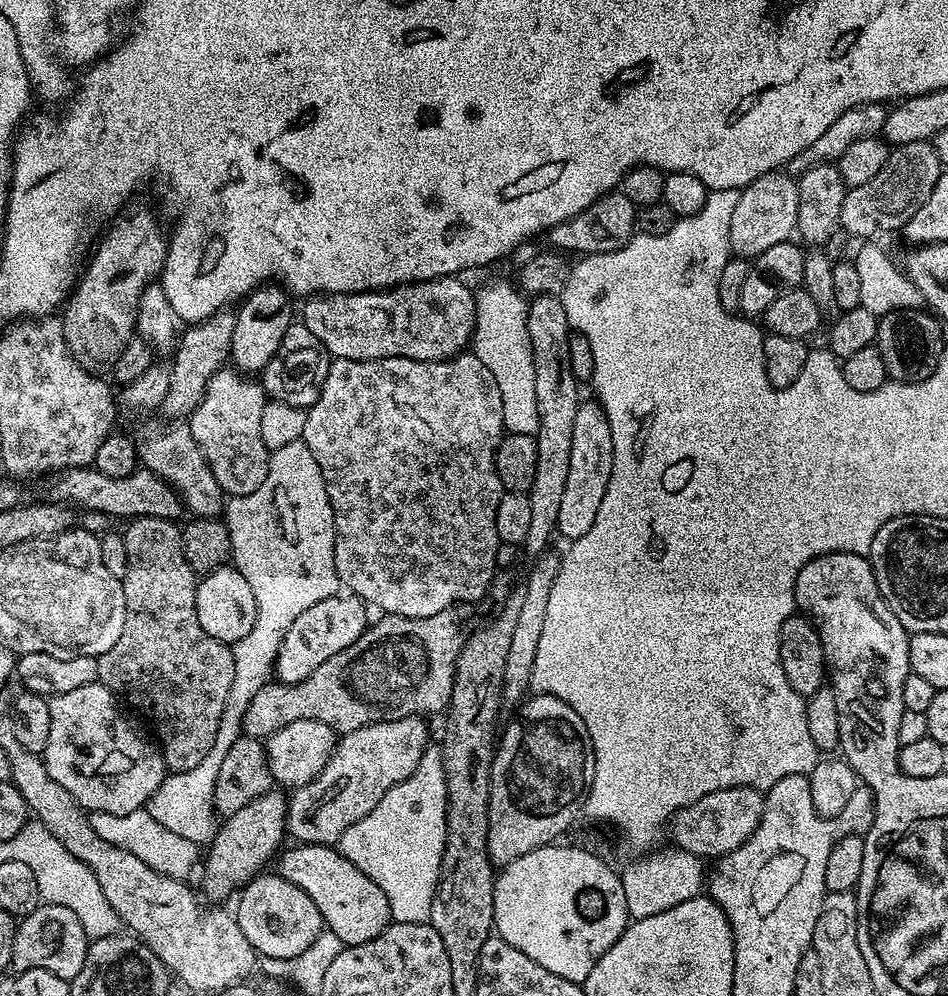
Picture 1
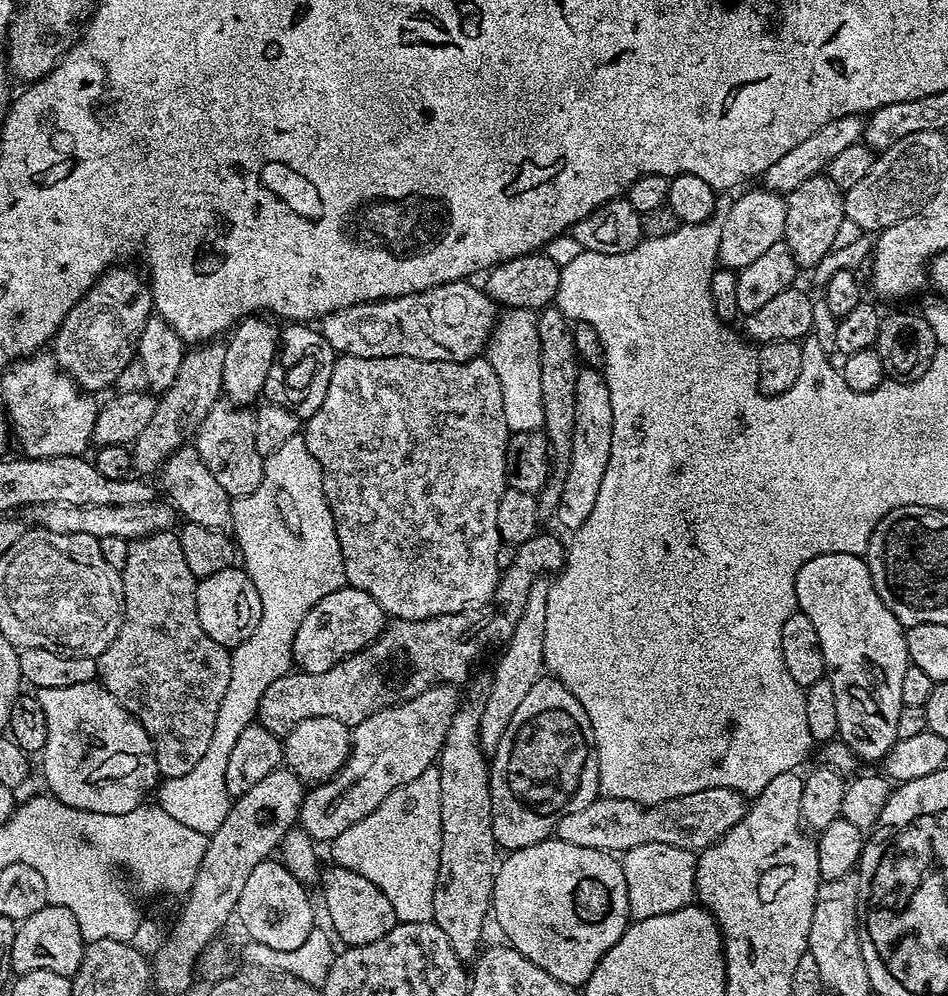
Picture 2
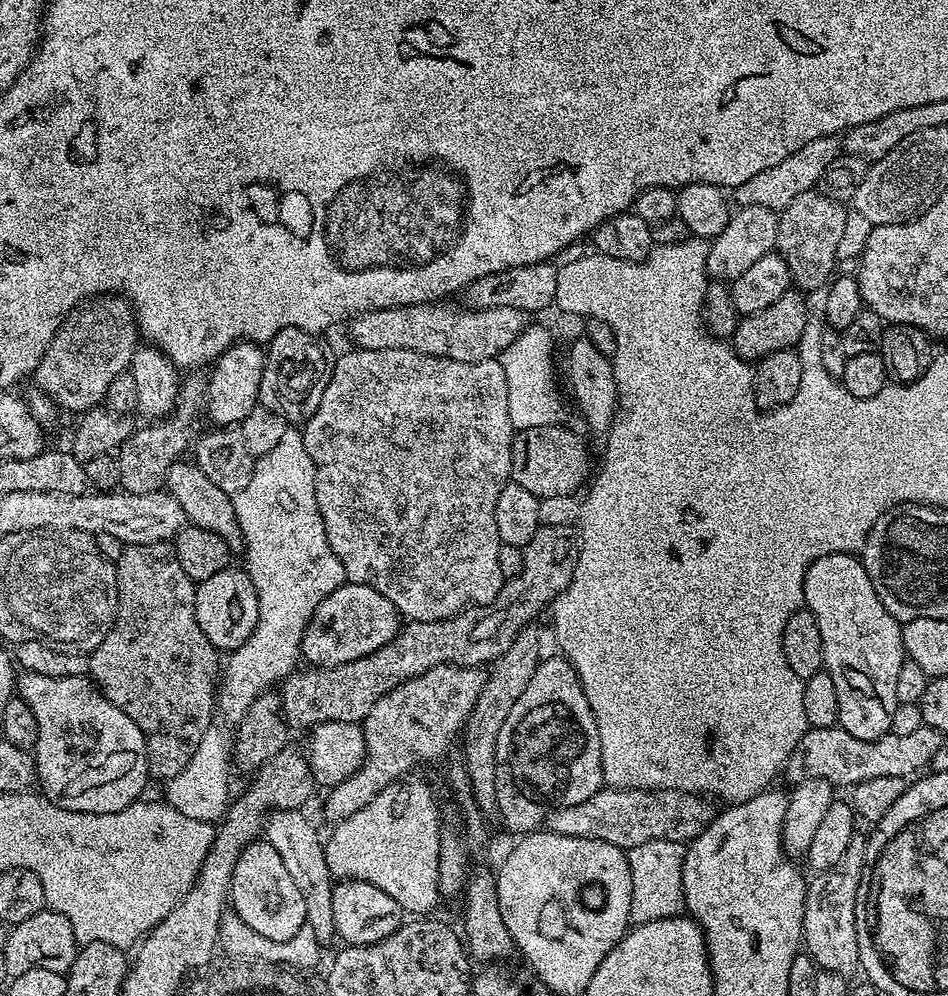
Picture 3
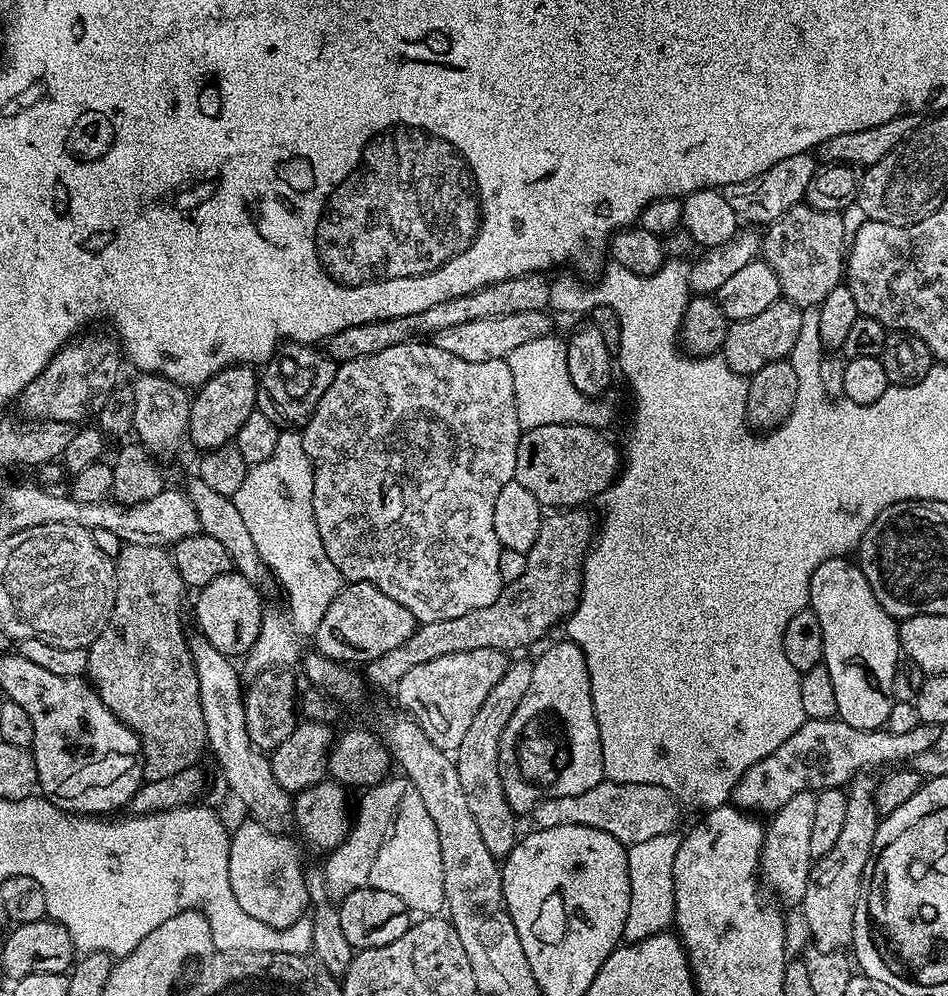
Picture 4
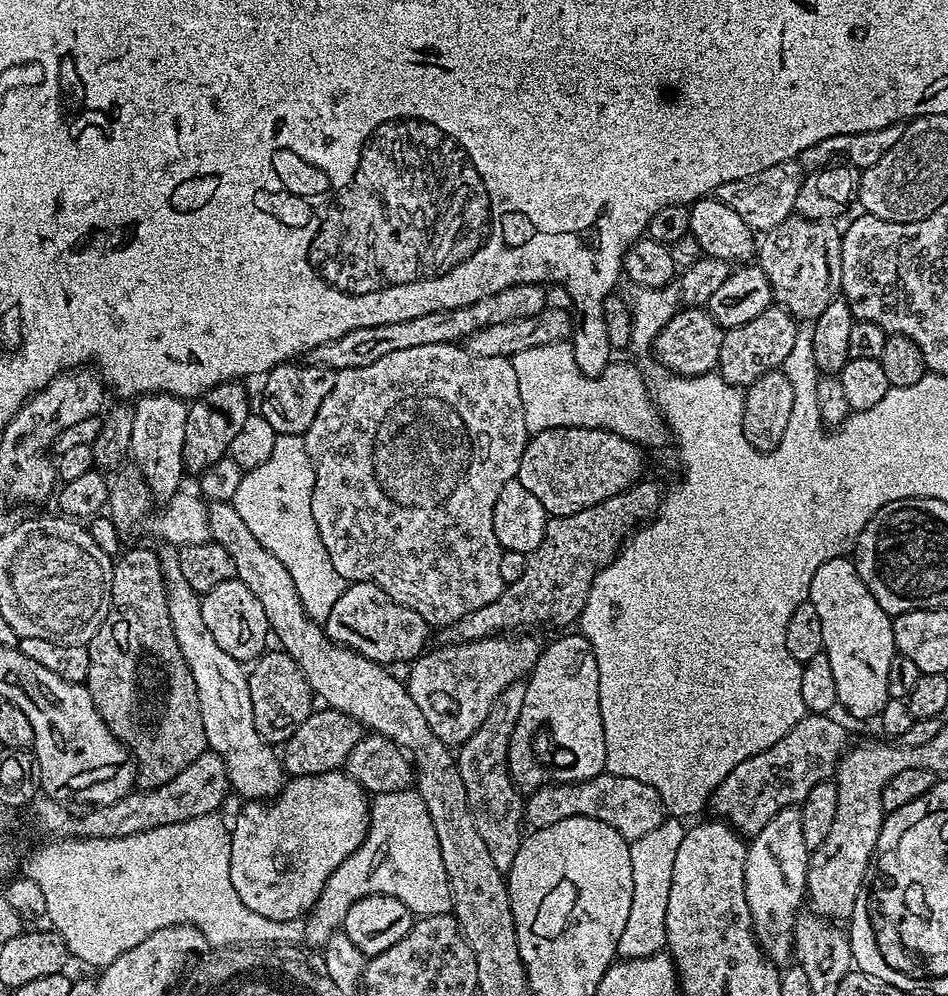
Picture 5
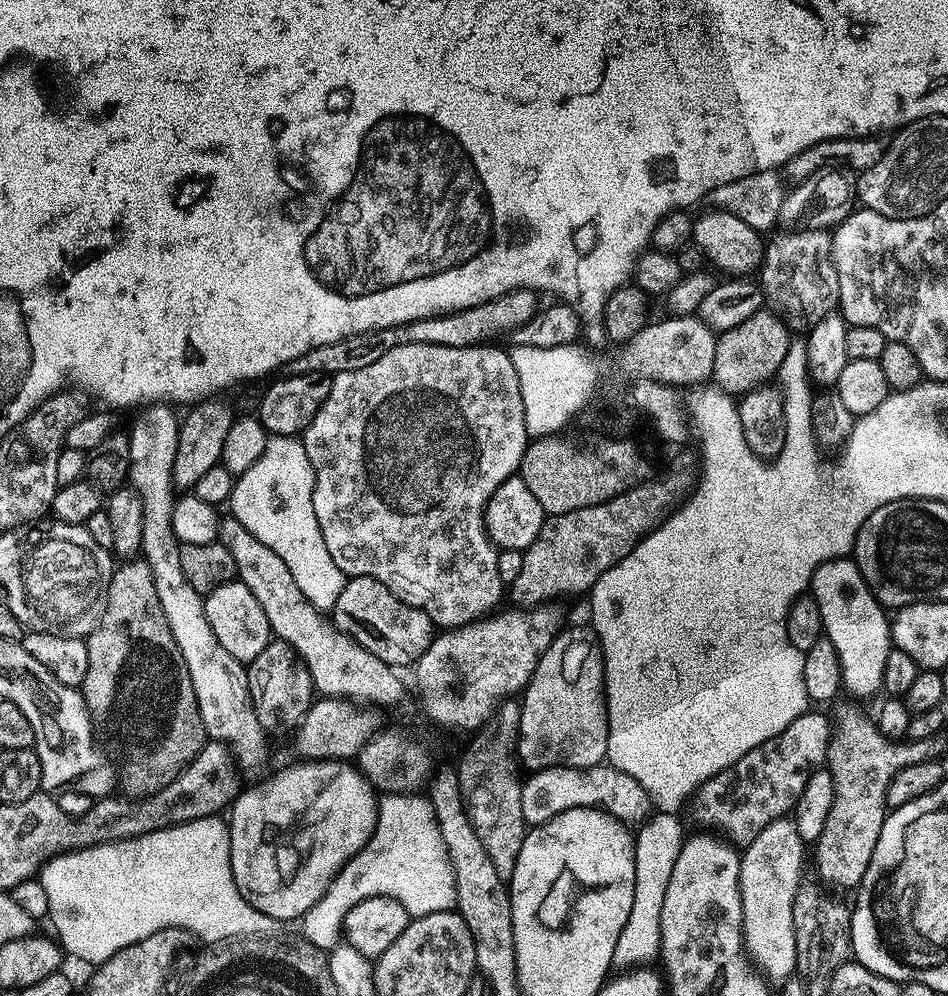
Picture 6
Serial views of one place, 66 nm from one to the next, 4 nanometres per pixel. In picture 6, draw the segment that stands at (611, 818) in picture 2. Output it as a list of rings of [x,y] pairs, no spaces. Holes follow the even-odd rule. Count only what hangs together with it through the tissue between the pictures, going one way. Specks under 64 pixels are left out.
[[[607,762],[589,768],[542,768],[529,776],[532,777],[529,780],[527,777],[520,786],[522,814],[528,826],[544,824],[571,808],[602,808],[629,826],[639,825],[650,812],[646,790],[642,790],[630,774],[622,774],[622,770]]]

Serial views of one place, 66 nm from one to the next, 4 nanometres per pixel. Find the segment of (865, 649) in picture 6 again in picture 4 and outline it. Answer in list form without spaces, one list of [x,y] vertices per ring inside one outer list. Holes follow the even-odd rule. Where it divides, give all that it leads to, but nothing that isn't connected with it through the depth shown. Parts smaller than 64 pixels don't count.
[[[833,558],[822,562],[810,578],[811,612],[818,614],[818,623],[822,625],[822,642],[824,643],[823,663],[830,670],[830,682],[834,682],[834,698],[838,698],[839,719],[846,721],[854,730],[873,732],[875,728],[887,725],[890,710],[894,703],[892,687],[896,665],[901,663],[900,629],[897,621],[874,598],[866,574],[862,574],[859,563],[848,558]]]

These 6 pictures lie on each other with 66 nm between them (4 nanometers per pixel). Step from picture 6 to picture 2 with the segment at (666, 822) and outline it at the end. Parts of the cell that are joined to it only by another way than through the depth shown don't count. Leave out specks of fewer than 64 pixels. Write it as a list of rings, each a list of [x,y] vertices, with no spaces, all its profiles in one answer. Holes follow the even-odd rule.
[[[646,842],[623,853],[622,863],[628,887],[629,917],[633,921],[658,918],[658,914],[674,914],[674,910],[689,907],[696,894],[696,857],[695,852],[682,850],[678,846],[666,846],[662,842]]]

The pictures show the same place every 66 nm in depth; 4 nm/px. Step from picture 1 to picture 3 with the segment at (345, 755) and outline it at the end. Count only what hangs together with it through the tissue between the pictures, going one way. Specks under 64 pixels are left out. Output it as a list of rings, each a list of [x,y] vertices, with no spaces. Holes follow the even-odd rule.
[[[440,664],[426,670],[394,690],[382,694],[365,714],[364,764],[359,772],[334,786],[325,796],[324,816],[339,822],[358,814],[383,788],[403,781],[403,776],[423,760],[436,760],[452,743],[457,743],[468,723],[468,715],[482,694],[486,679],[483,667],[461,668],[459,664]]]

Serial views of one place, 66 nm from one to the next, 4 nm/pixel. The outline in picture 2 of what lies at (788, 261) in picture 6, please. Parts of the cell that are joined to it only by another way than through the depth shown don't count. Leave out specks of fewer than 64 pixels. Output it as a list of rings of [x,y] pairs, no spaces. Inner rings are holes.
[[[821,174],[802,182],[798,190],[787,193],[786,224],[784,226],[783,244],[790,250],[797,269],[812,270],[822,262],[832,249],[837,247],[840,239],[840,227],[845,227],[844,193],[830,182],[827,174]]]

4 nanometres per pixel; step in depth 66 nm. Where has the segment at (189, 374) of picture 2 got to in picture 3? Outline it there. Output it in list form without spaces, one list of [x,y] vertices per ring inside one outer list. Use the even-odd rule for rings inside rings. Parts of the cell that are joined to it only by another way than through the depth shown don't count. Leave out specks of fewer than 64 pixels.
[[[198,374],[187,375],[180,383],[177,402],[173,411],[163,419],[155,419],[152,423],[146,424],[146,427],[135,429],[131,438],[129,438],[121,448],[116,452],[116,465],[118,466],[120,488],[123,491],[134,494],[144,494],[159,491],[160,487],[165,485],[170,466],[177,463],[187,449],[193,447],[197,438],[201,435],[204,423],[204,409],[207,403],[207,381]]]

